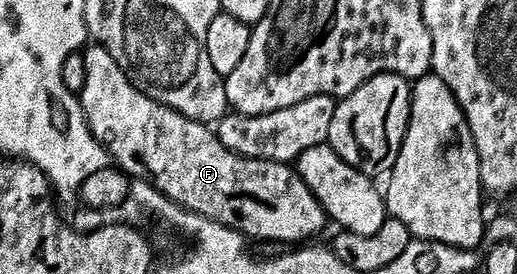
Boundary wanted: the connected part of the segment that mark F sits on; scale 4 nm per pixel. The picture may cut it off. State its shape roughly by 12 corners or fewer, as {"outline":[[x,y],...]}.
{"outline":[[104,46],[78,93],[111,161],[249,239],[326,223],[289,163],[150,100]]}

